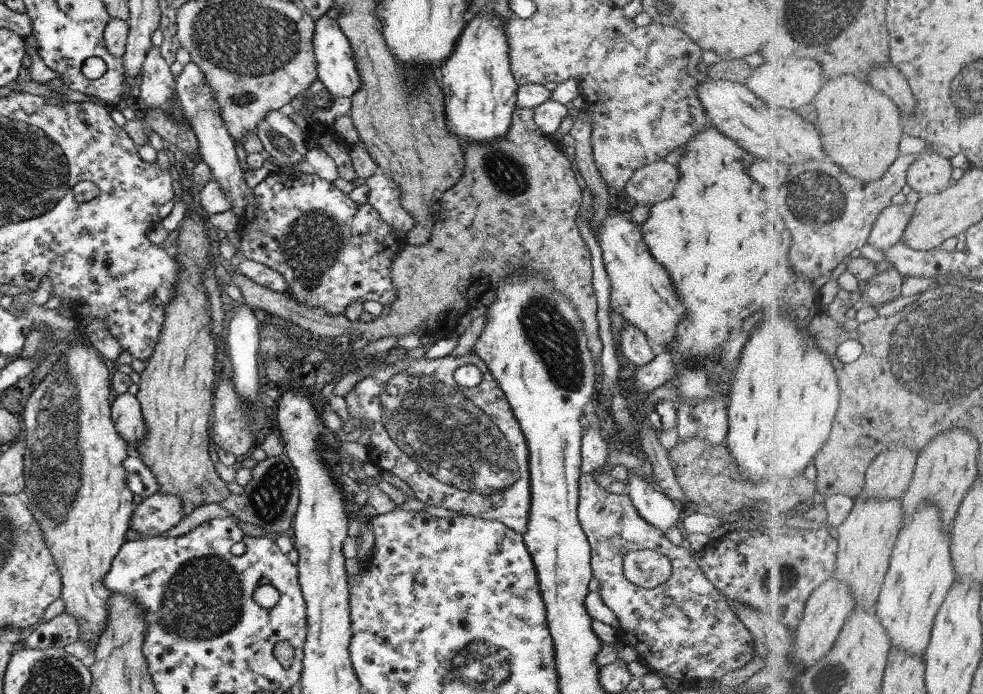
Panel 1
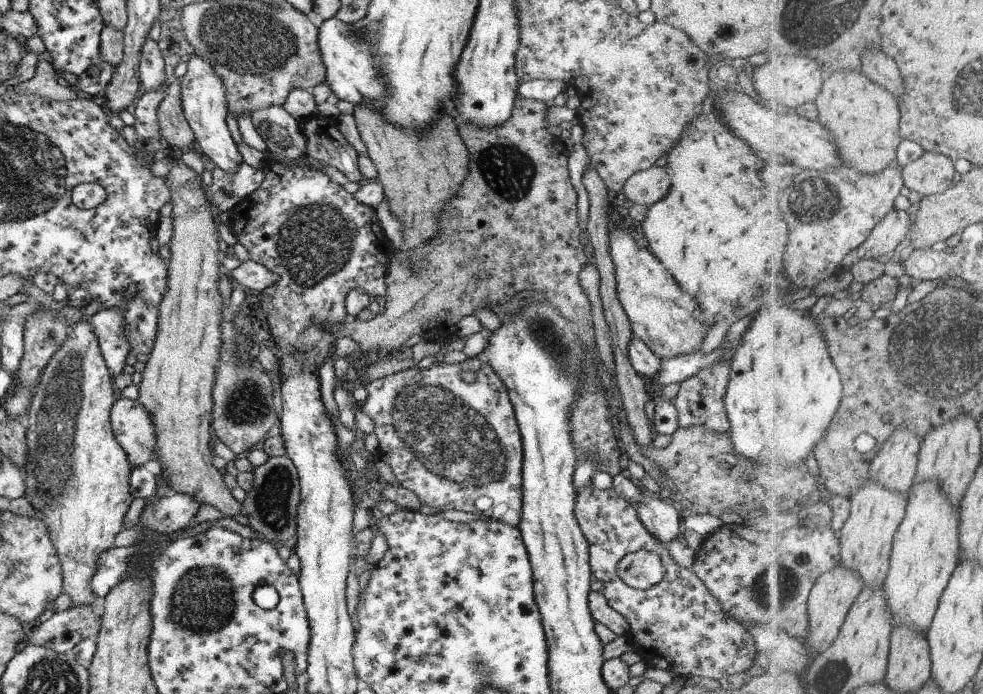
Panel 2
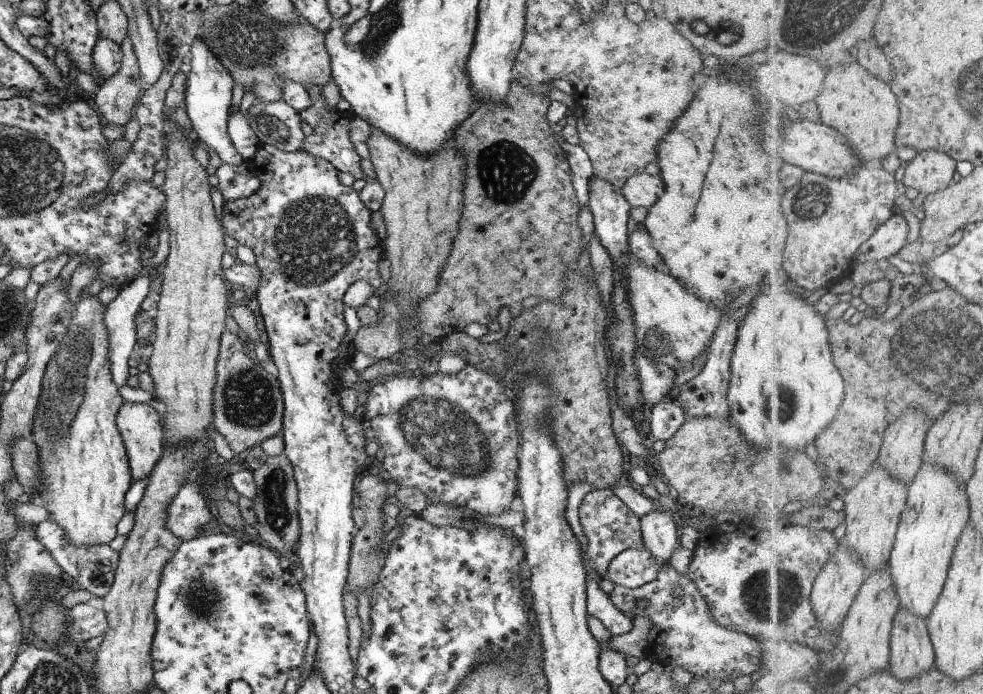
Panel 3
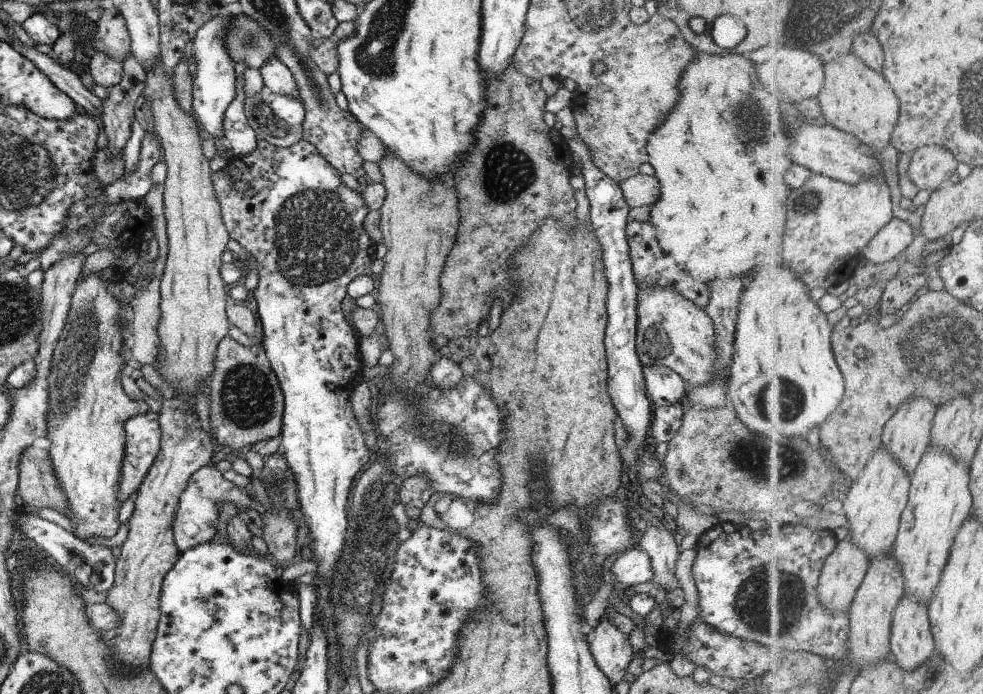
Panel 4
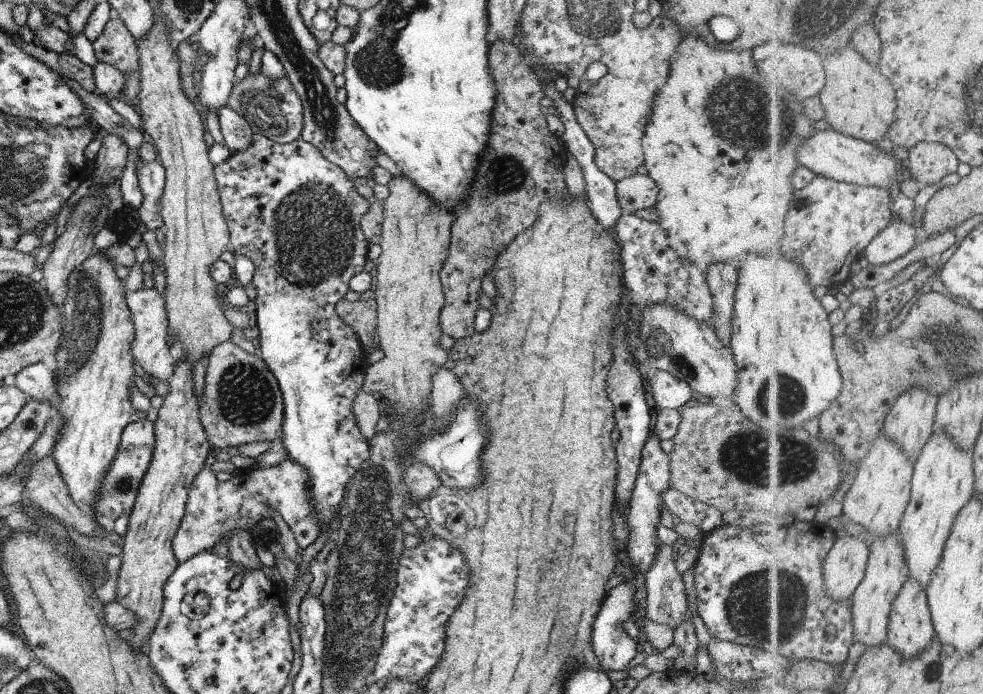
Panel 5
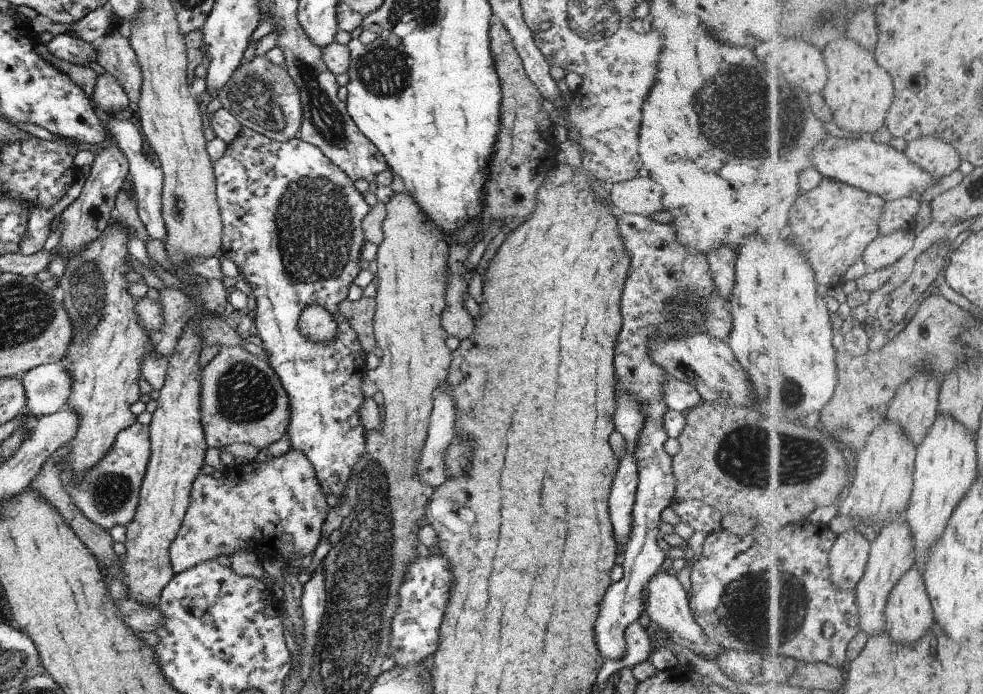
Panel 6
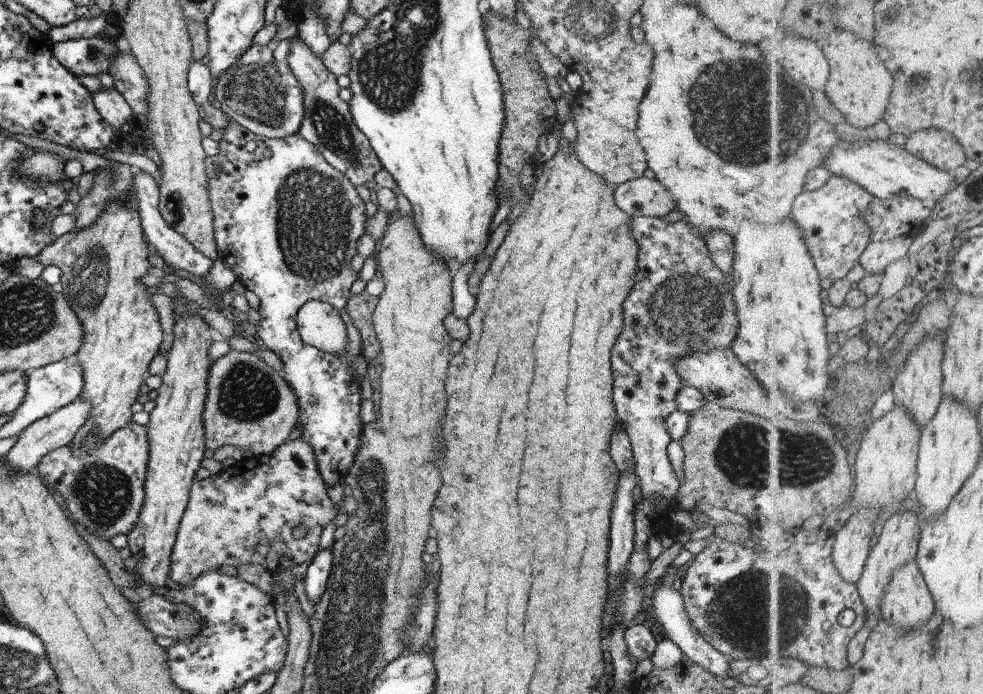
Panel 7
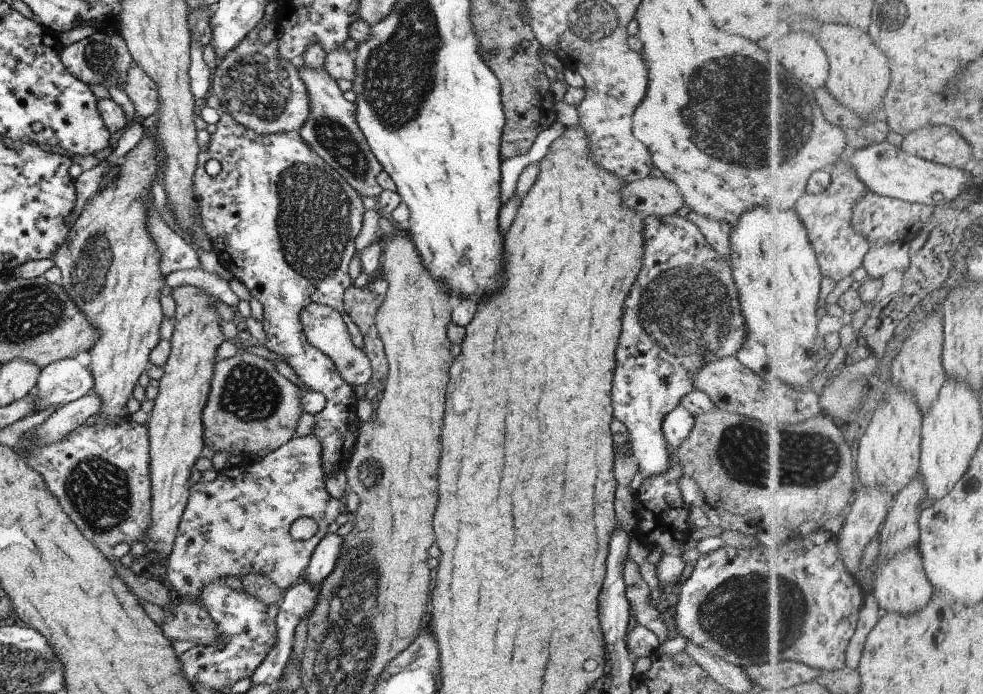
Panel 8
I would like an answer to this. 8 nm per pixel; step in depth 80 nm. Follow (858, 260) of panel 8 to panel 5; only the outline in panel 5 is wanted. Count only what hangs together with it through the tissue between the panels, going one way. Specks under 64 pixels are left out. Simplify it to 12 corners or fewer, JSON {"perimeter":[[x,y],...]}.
{"perimeter":[[818,175],[781,252],[836,287],[893,222],[889,191]]}

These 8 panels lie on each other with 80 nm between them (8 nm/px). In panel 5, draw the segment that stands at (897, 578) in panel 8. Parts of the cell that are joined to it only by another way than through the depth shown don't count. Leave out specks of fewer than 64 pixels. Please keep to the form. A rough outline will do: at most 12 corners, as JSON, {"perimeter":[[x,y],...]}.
{"perimeter":[[910,576],[887,642],[911,659],[935,640],[926,588]]}

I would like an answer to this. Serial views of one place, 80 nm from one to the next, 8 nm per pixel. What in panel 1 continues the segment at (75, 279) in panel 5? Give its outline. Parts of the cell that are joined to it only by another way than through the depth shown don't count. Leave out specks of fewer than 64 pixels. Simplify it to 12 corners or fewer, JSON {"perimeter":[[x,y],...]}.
{"perimeter":[[85,340],[22,410],[22,497],[95,643],[134,510]]}

